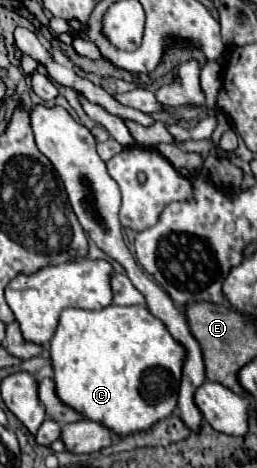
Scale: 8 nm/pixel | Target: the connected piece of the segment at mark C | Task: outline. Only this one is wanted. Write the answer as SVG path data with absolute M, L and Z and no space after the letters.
M107 306L103 310L67 308L55 336L51 338L51 364L57 398L91 422L103 424L119 436L149 432L161 418L167 418L177 406L177 390L185 350L171 334L145 310L145 306Z

